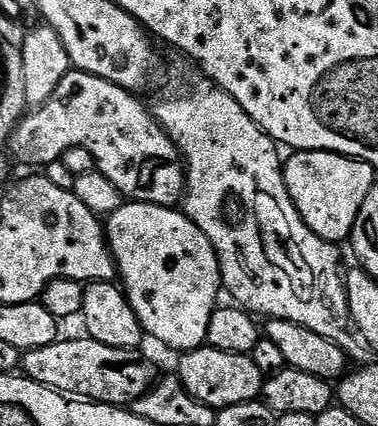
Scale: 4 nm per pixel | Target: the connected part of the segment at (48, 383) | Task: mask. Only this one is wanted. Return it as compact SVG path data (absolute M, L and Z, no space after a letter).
M80 337L69 338L66 342L65 339L58 340L55 344L47 344L47 348L35 348L28 351L23 358L24 377L77 400L99 402L102 406L116 406L118 408L132 407L133 403L139 401L146 392L153 389L158 381L159 373L157 374L156 368L153 367L152 360L141 355L140 349L111 348L107 344L99 344L94 338Z

